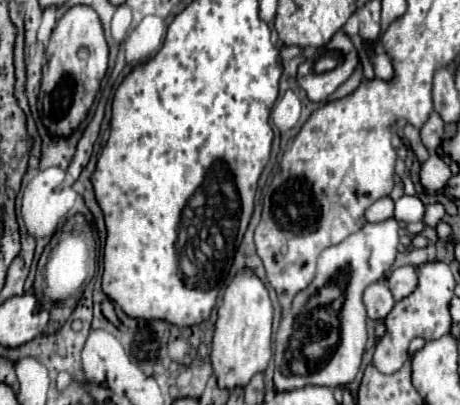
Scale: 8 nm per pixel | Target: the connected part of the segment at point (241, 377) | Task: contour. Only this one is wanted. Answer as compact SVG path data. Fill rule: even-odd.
M243 267L227 285L223 303L217 311L215 335L211 345L211 365L221 387L245 387L255 373L265 371L271 359L271 323L273 303L269 291L251 267Z

